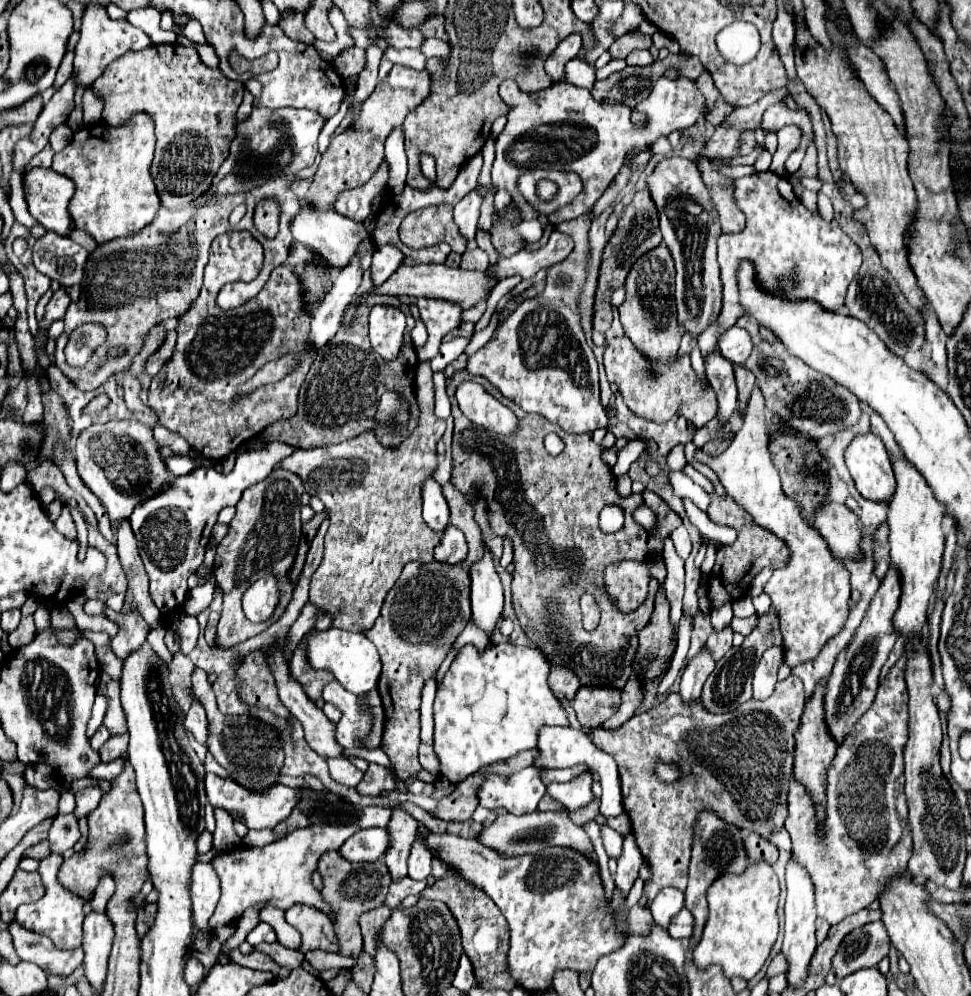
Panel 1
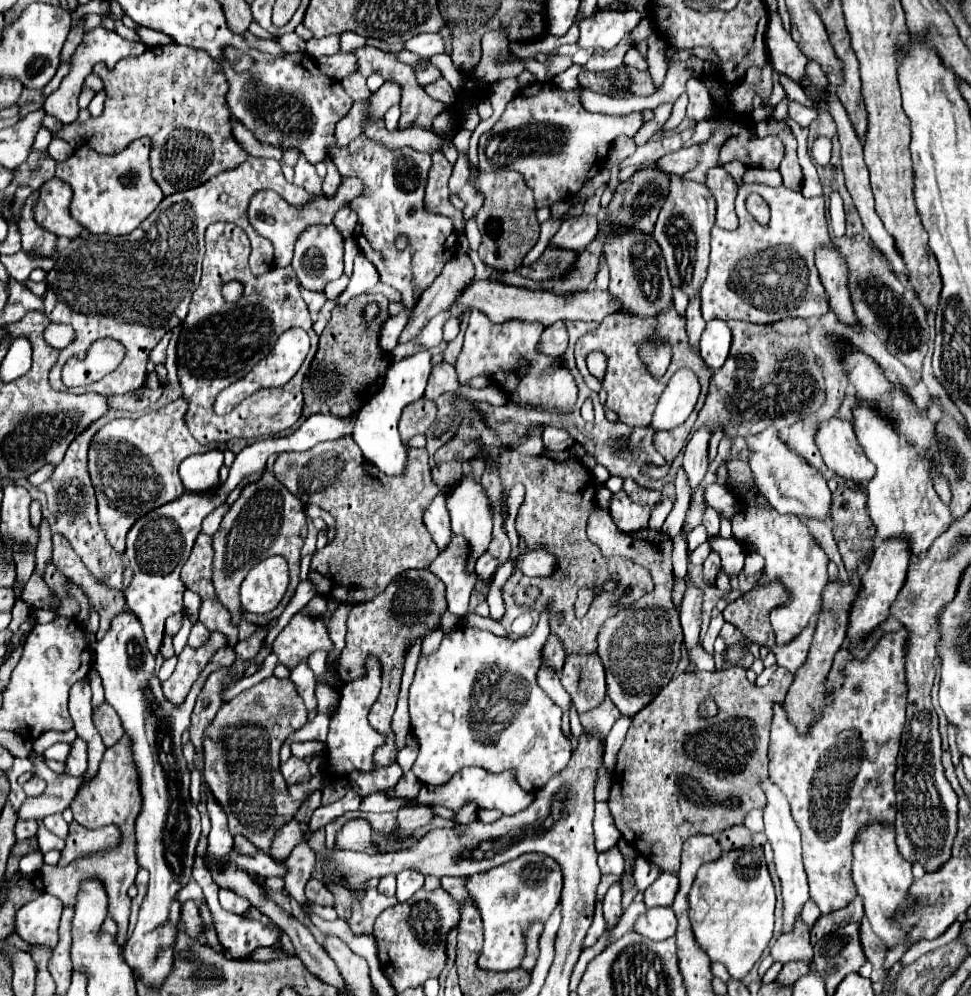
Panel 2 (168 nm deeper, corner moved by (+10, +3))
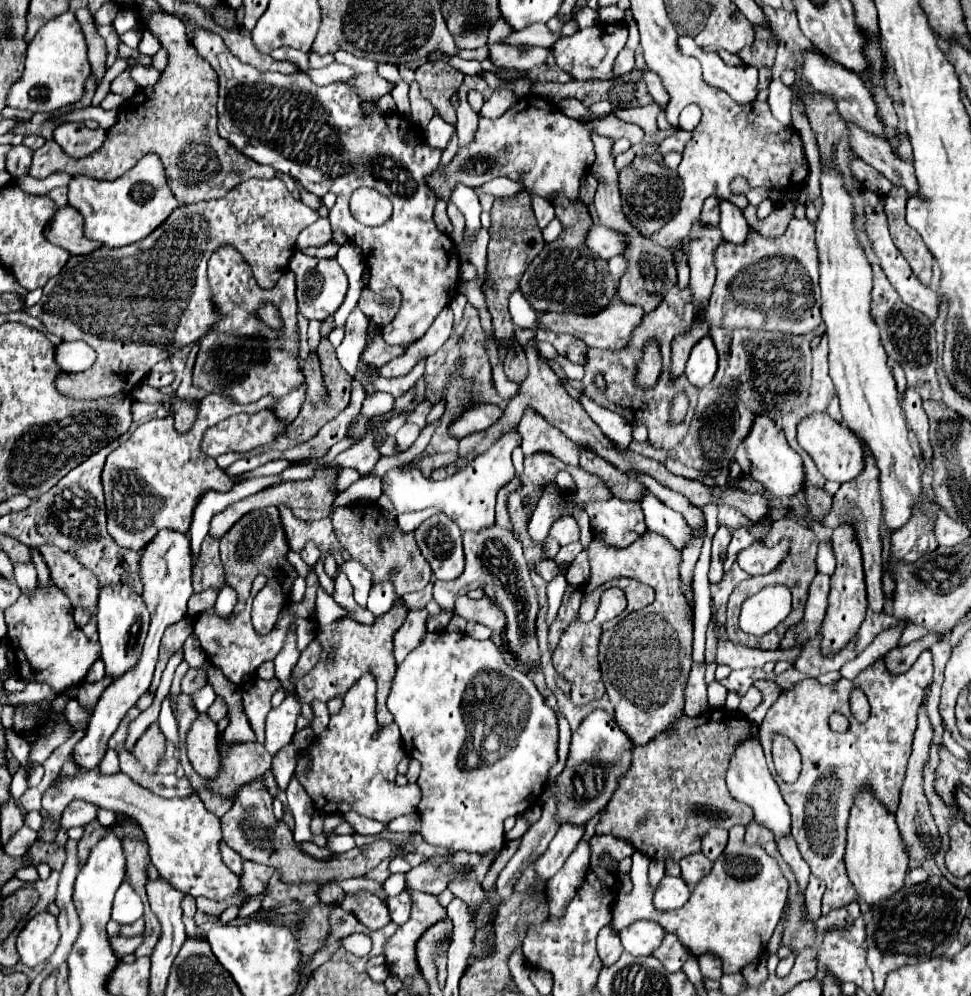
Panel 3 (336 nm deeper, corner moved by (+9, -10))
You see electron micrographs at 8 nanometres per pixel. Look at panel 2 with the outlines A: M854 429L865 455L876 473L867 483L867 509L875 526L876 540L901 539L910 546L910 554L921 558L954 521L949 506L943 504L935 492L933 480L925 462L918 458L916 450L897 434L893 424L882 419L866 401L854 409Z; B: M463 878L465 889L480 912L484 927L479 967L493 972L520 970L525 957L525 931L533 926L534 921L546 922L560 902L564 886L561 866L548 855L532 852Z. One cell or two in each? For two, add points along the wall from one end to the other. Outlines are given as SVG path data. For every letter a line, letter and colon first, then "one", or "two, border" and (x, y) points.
A: one
B: one

